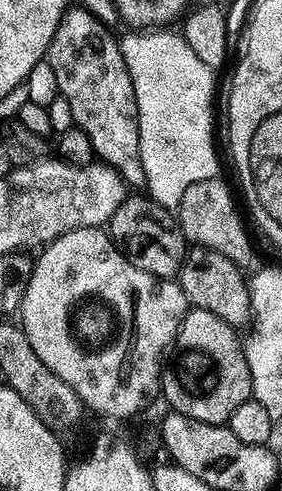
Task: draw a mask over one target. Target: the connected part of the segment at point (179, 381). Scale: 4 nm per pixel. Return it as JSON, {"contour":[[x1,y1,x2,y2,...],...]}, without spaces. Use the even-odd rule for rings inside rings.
{"contour":[[201,307,189,310,184,316,170,362,162,375,162,399,172,406,169,408,175,414,185,415,194,421,224,425,242,401,253,398,244,345,236,331,233,324,222,321,222,317,214,317,214,313]]}

